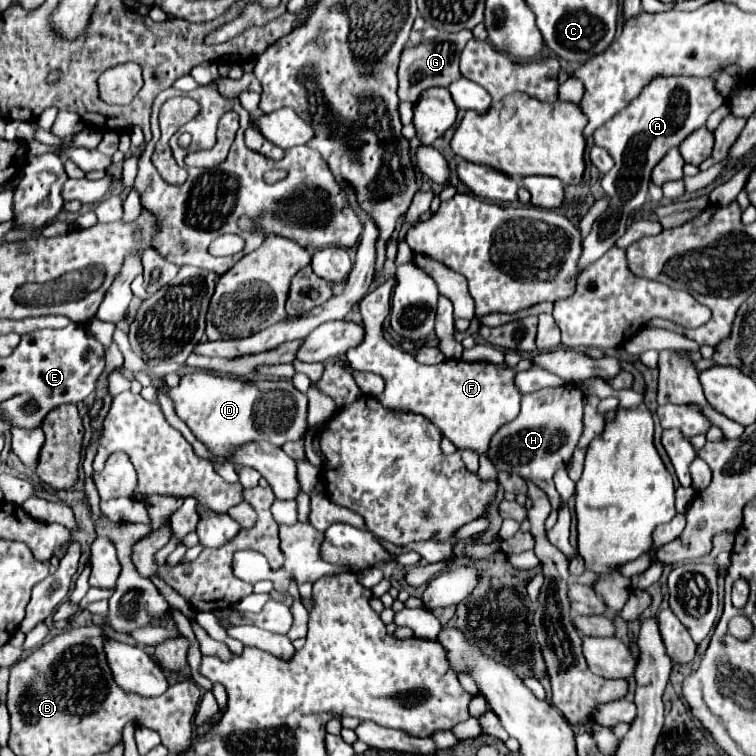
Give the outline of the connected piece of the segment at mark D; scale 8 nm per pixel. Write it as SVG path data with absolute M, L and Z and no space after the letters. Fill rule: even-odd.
M126 344L120 350L124 354L124 368L146 374L152 380L152 386L174 402L178 418L188 424L192 434L218 456L228 458L230 448L236 448L244 442L268 440L274 446L282 446L284 442L300 440L306 434L308 400L306 394L298 392L290 380L242 384L240 380L228 380L208 372L192 372L182 376L178 386L168 388Z

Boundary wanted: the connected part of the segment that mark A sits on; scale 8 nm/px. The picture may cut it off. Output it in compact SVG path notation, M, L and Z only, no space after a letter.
M712 76L654 78L624 110L620 110L620 114L612 116L604 126L600 126L600 130L594 132L594 142L606 148L614 158L614 168L602 178L602 188L610 198L610 214L600 214L592 226L592 232L584 238L578 270L598 260L626 232L630 212L642 208L646 202L650 174L660 158L664 158L670 148L680 146L682 140L694 130L704 126L706 118L726 102L728 98L722 98L722 94L716 90L716 80Z

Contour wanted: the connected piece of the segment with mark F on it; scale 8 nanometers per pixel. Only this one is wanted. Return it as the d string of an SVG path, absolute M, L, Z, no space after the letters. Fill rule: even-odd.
M395 278L370 290L360 300L360 314L366 330L364 342L348 350L346 358L354 372L374 372L386 382L386 390L378 400L392 410L410 410L424 414L440 432L454 442L458 450L470 448L478 454L488 450L488 442L496 430L516 418L520 412L520 390L516 388L516 372L506 364L494 362L464 362L464 360L444 360L436 366L418 364L408 352L386 342L382 336L382 322L390 312L390 292L396 285Z

